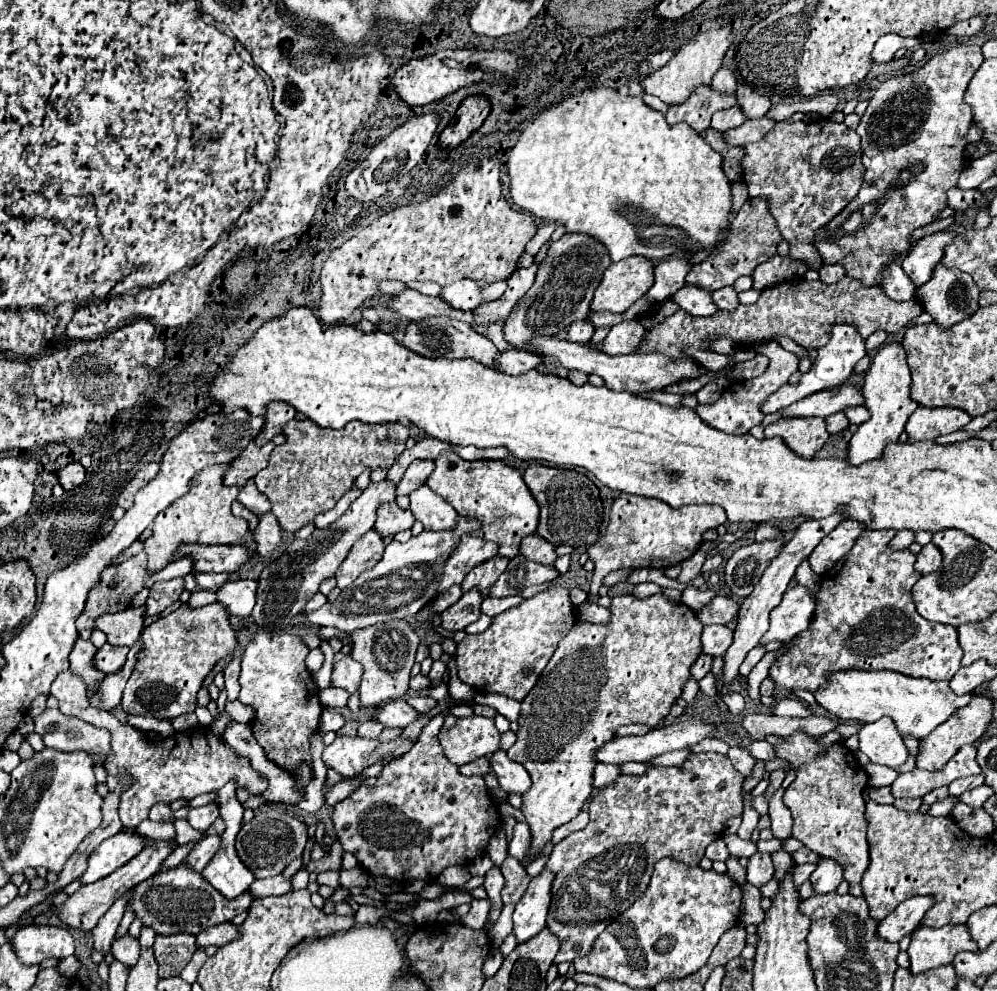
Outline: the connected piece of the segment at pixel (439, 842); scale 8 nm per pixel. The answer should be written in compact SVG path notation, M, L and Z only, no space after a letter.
M443 713L433 717L421 731L413 749L383 767L375 787L361 785L353 795L333 807L333 829L337 841L343 845L343 851L353 853L359 865L375 877L389 877L397 883L407 883L409 879L433 883L445 867L469 865L475 857L485 855L489 837L501 827L499 807L495 799L491 799L483 777L463 777L459 767L451 765L443 755L437 741L443 719Z

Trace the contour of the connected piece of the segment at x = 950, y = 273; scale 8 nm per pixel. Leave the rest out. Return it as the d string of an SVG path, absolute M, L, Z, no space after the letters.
M941 261L935 265L933 269L933 277L921 285L915 291L915 299L923 305L923 309L927 313L933 315L935 323L939 323L941 327L951 327L955 323L959 323L963 317L969 317L971 313L975 313L975 309L979 309L979 287L973 283L973 279L959 271L959 269L947 269Z

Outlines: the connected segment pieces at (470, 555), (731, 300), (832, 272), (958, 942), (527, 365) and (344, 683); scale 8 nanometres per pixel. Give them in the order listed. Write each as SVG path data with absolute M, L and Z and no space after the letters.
M461 535L459 543L455 545L453 553L443 565L443 575L437 583L437 597L447 593L453 585L459 585L473 567L493 559L495 555L497 555L495 543L485 541L477 535Z
M723 287L715 293L711 293L711 297L713 297L713 303L725 311L735 311L735 307L739 305L739 299L737 299L737 293L733 287Z
M823 263L819 269L819 275L821 275L823 283L837 283L845 275L845 267L839 263L833 263L833 265Z
M947 925L947 927L919 927L911 933L911 943L907 949L911 961L911 973L923 973L913 969L935 969L941 965L951 965L959 951L977 951L975 941L969 935L967 925Z
M507 349L507 351L499 353L497 365L493 365L493 369L509 373L509 375L519 375L519 373L527 373L529 369L535 369L541 361L543 361L543 357L539 357L535 353Z
M341 657L333 663L333 671L331 671L331 687L341 687L347 689L349 693L355 693L359 689L359 677L361 677L363 669L359 669L359 663L355 659Z

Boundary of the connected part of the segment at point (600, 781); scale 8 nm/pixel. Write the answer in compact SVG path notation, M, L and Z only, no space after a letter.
M595 765L593 769L593 787L605 787L619 777L621 765Z

